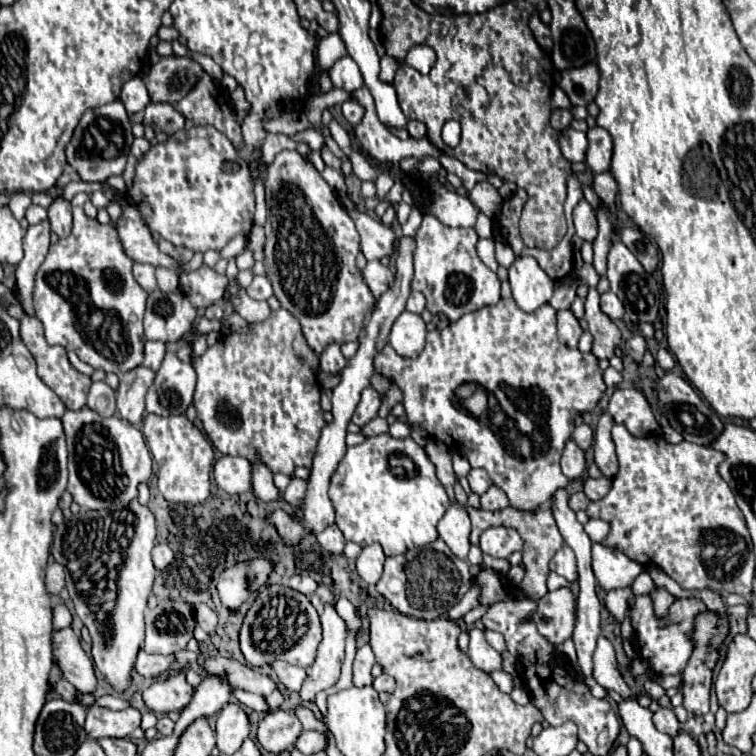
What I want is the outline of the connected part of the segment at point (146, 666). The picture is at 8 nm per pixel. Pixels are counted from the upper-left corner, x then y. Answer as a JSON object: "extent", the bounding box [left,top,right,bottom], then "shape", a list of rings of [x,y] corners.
{"extent":[135,650,173,678],"shape":[[[139,650],[137,654],[137,660],[135,660],[135,670],[145,676],[145,678],[151,678],[151,676],[157,676],[159,672],[167,670],[169,664],[171,664],[173,656],[161,656],[161,654],[147,654],[145,650]]]}

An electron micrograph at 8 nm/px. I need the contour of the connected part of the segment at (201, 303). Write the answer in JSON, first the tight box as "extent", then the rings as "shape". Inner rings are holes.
{"extent":[179,266,225,308],"shape":[[[201,266],[199,270],[183,270],[179,276],[181,290],[193,302],[195,308],[207,308],[225,296],[225,274],[217,274],[209,266]]]}

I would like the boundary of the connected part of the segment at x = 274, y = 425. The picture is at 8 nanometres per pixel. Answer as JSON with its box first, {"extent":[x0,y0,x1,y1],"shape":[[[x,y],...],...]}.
{"extent":[193,310,325,476],"shape":[[[287,310],[271,312],[271,316],[261,324],[251,324],[247,334],[227,334],[219,338],[217,344],[209,346],[201,358],[193,362],[197,372],[195,388],[195,408],[201,426],[211,440],[211,444],[221,454],[245,456],[255,462],[263,460],[273,474],[281,472],[291,476],[295,466],[311,468],[313,450],[317,448],[317,438],[325,426],[323,410],[319,406],[321,388],[313,374],[313,366],[319,364],[319,358],[305,346],[301,326]]]}

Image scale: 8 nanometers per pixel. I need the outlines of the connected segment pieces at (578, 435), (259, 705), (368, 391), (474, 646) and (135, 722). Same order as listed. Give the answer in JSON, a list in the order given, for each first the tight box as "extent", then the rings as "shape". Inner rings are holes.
[{"extent":[571,424,593,450],"shape":[[[581,424],[581,426],[577,426],[577,428],[573,430],[571,438],[577,442],[577,446],[579,446],[581,450],[589,450],[591,444],[593,444],[593,430],[591,430],[587,424]]]},{"extent":[235,690,269,712],"shape":[[[235,690],[235,698],[237,698],[243,706],[247,706],[247,708],[251,708],[251,710],[255,710],[255,712],[267,712],[267,710],[269,710],[269,704],[267,704],[265,698],[259,696],[259,694],[251,694],[251,692],[245,692],[245,690]]]},{"extent":[353,386,379,426],"shape":[[[369,386],[363,390],[361,394],[361,402],[353,414],[353,422],[357,426],[365,426],[369,420],[373,420],[377,416],[377,410],[379,410],[379,394]]]},{"extent":[467,628,503,674],"shape":[[[473,628],[469,634],[471,634],[471,642],[469,642],[467,654],[469,654],[471,662],[473,662],[479,670],[483,670],[483,672],[487,672],[487,674],[491,674],[491,672],[495,672],[495,670],[501,670],[503,658],[501,658],[501,654],[499,654],[497,650],[493,650],[493,648],[487,644],[483,630]]]},{"extent":[85,706,141,738],"shape":[[[85,706],[85,730],[91,738],[125,738],[141,724],[141,712],[133,706],[113,711],[98,706]]]}]

